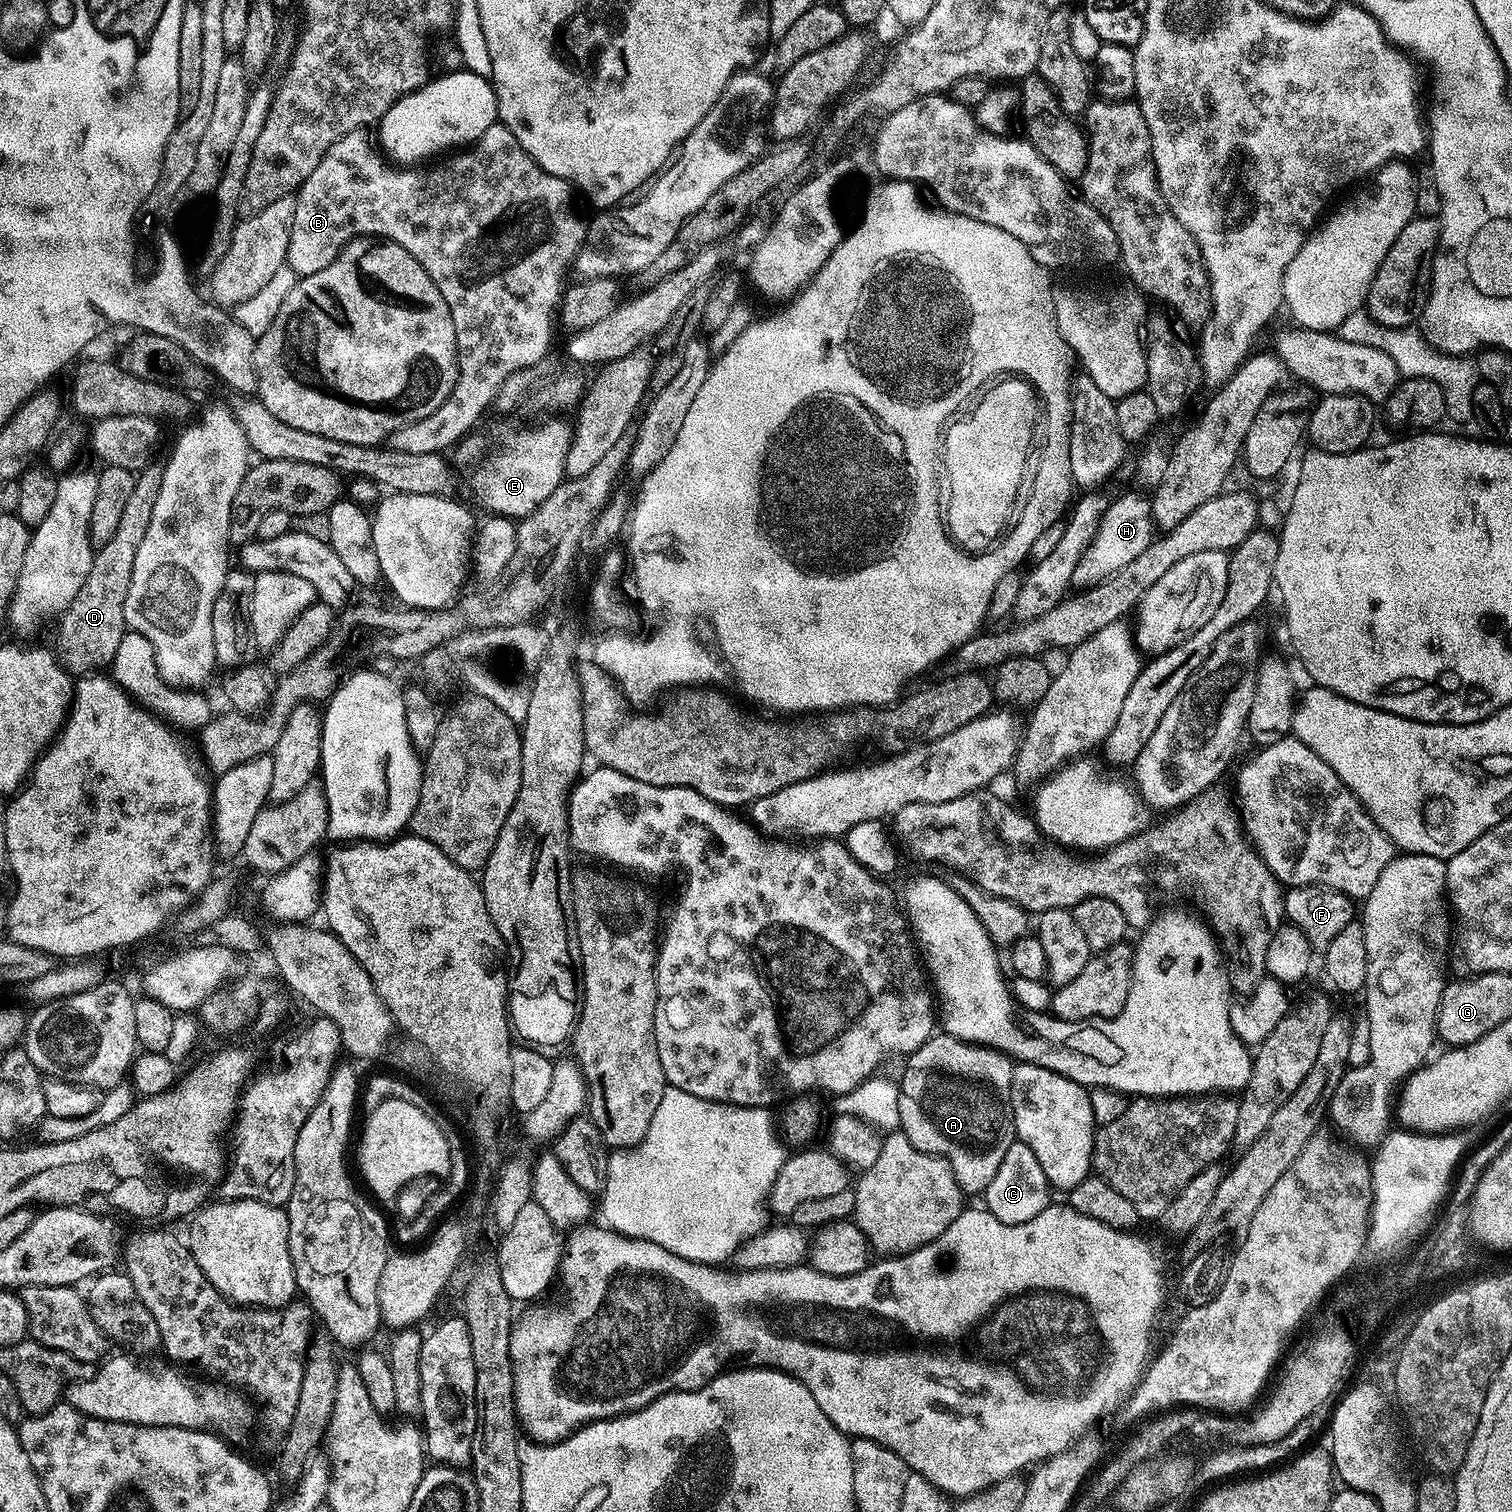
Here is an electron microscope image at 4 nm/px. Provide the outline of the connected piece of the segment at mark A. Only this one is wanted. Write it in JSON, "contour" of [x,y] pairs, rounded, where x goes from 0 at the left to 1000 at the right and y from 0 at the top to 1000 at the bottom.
{"contour":[[[618,684],[603,698],[598,710],[594,712],[594,737],[595,746],[607,761],[626,765],[632,781],[638,789],[649,790],[655,784],[655,779],[660,775],[665,761],[672,754],[669,739],[670,699],[651,690],[640,690],[625,684]]]}

